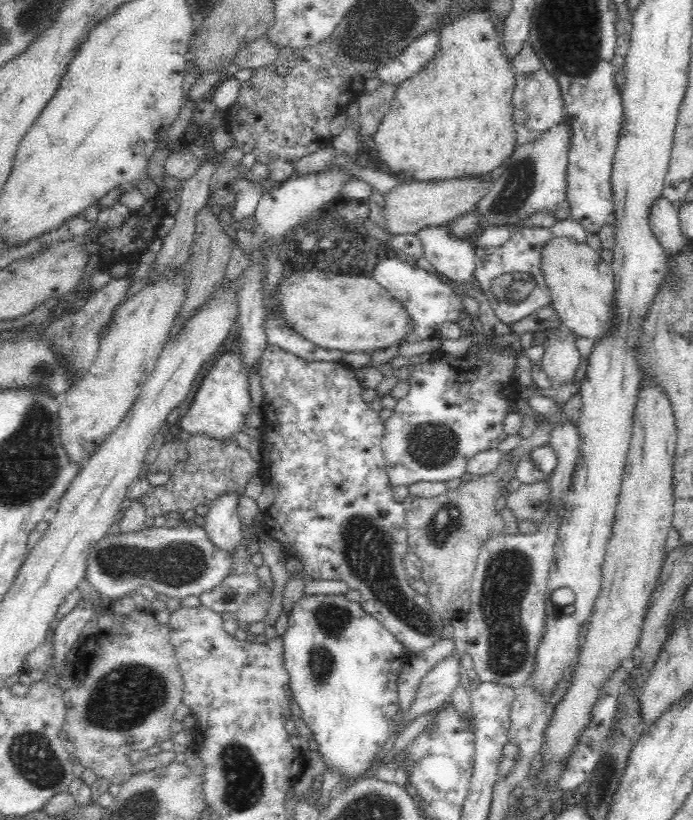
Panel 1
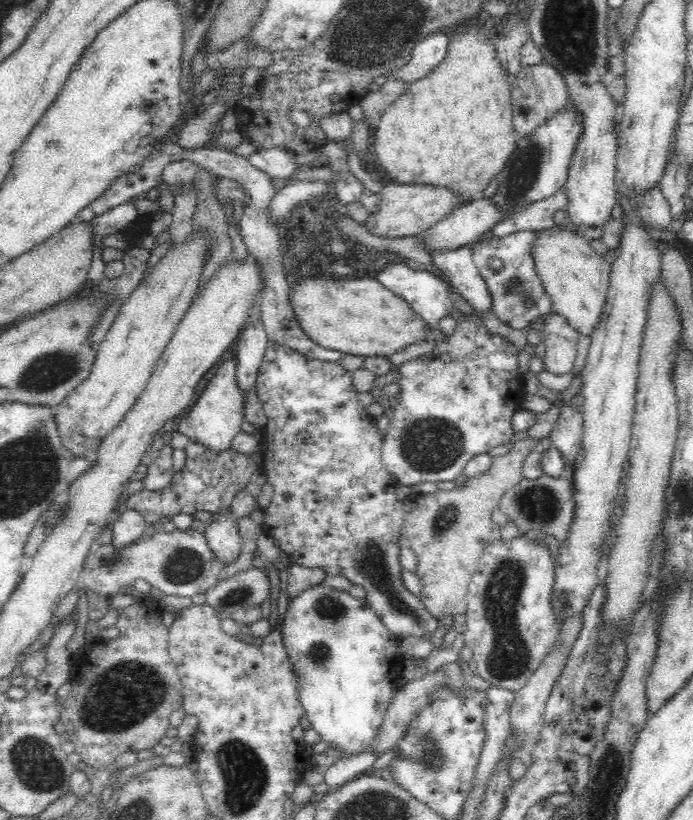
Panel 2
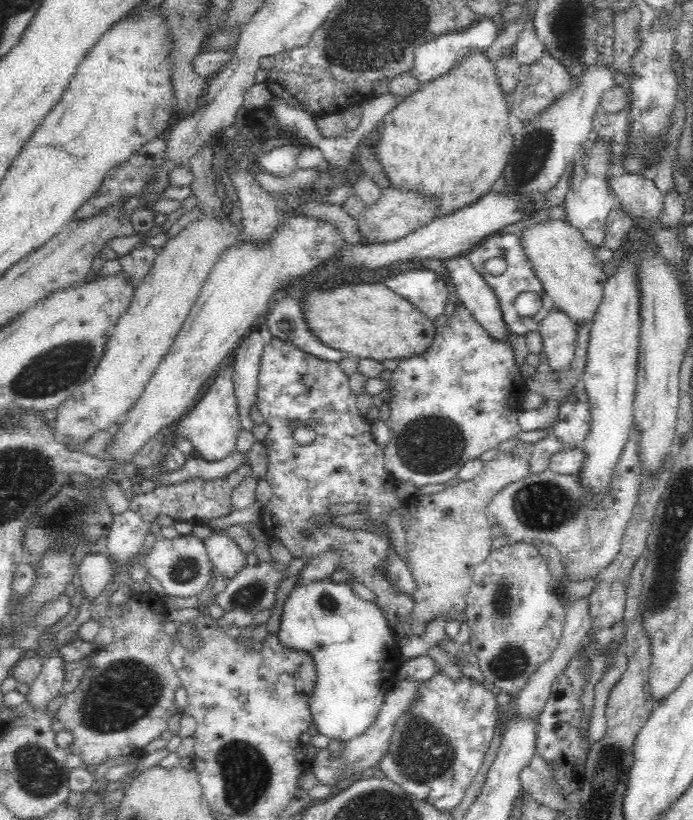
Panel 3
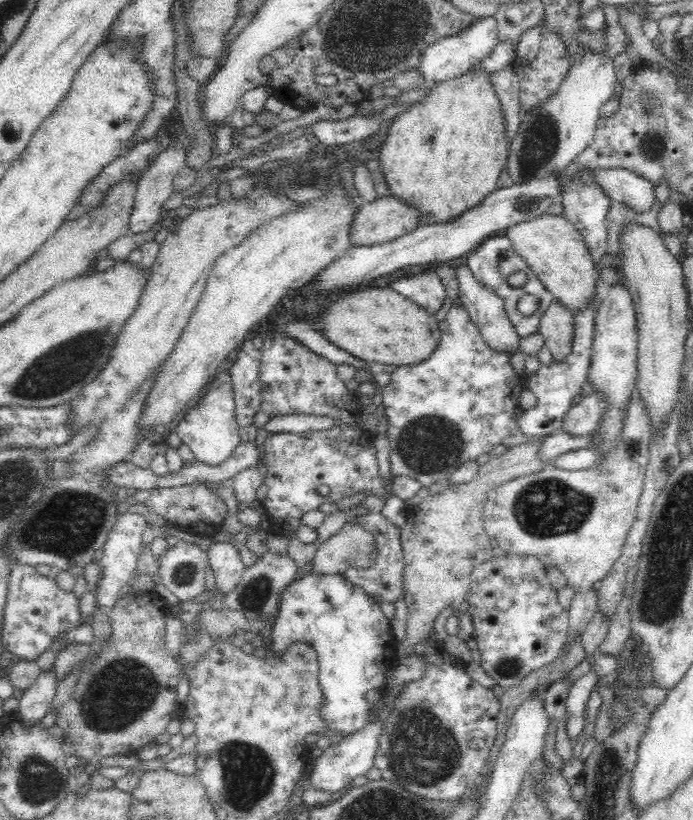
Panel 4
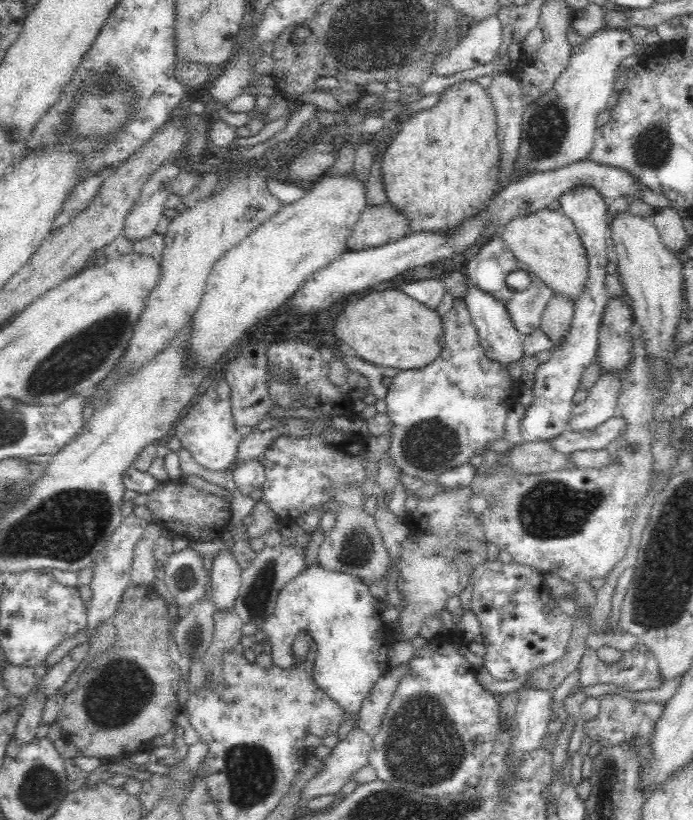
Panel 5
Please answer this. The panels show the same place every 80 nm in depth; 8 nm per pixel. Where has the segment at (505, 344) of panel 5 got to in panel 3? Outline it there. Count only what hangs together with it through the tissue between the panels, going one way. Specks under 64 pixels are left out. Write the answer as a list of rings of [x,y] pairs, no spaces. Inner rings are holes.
[[[467,252],[442,260],[456,288],[461,305],[481,324],[489,338],[508,340],[509,329],[502,319],[496,294],[480,276]]]

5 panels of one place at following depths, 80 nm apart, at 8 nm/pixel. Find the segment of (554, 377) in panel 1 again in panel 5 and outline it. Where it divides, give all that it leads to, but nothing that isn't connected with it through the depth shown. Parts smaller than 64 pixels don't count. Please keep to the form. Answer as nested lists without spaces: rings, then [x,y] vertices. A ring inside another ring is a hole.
[[[556,296],[546,305],[542,314],[539,328],[544,331],[548,339],[552,341],[552,349],[559,347],[566,333],[570,330],[574,305],[572,301],[564,296]]]

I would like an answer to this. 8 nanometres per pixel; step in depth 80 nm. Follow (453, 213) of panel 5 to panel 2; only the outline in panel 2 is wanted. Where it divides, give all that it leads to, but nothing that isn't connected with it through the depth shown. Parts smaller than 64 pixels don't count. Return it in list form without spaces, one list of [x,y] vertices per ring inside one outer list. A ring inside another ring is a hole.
[[[481,16],[461,26],[462,30],[450,37],[446,55],[436,68],[422,79],[410,83],[406,91],[381,114],[372,137],[376,147],[372,159],[386,169],[392,182],[445,186],[459,198],[473,200],[482,195],[489,180],[507,164],[517,149],[517,136],[513,128],[512,79],[498,61],[496,23]]]

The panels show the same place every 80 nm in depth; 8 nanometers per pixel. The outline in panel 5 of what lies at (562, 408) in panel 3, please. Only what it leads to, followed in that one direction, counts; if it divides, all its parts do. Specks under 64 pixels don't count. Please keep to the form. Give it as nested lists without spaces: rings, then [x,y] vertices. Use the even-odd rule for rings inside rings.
[[[604,373],[587,392],[584,401],[573,405],[568,420],[569,430],[582,432],[592,430],[614,416],[614,408],[622,383],[614,373]]]

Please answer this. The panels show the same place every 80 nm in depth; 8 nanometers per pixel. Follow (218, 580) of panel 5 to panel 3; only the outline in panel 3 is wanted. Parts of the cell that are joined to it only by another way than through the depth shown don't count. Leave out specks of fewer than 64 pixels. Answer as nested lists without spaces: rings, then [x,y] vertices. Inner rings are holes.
[[[226,529],[212,531],[203,542],[208,550],[210,561],[216,567],[216,574],[222,573],[230,580],[243,569],[245,556]]]

